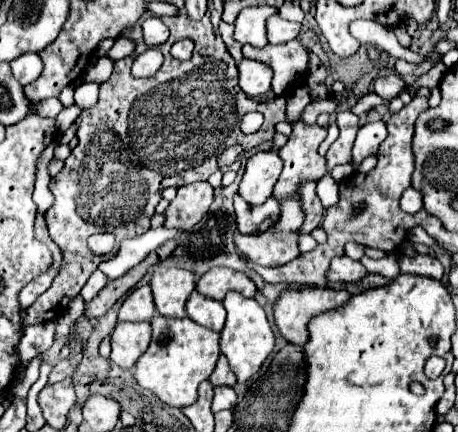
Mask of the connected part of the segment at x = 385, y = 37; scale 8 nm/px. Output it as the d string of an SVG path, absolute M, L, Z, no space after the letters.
M354 20L350 24L350 34L360 40L362 44L374 44L380 50L388 52L394 58L404 58L410 63L419 64L424 60L441 60L442 55L437 52L430 52L427 57L421 57L419 54L410 52L408 48L402 48L400 42L396 40L392 28L386 28L380 22L374 20Z

